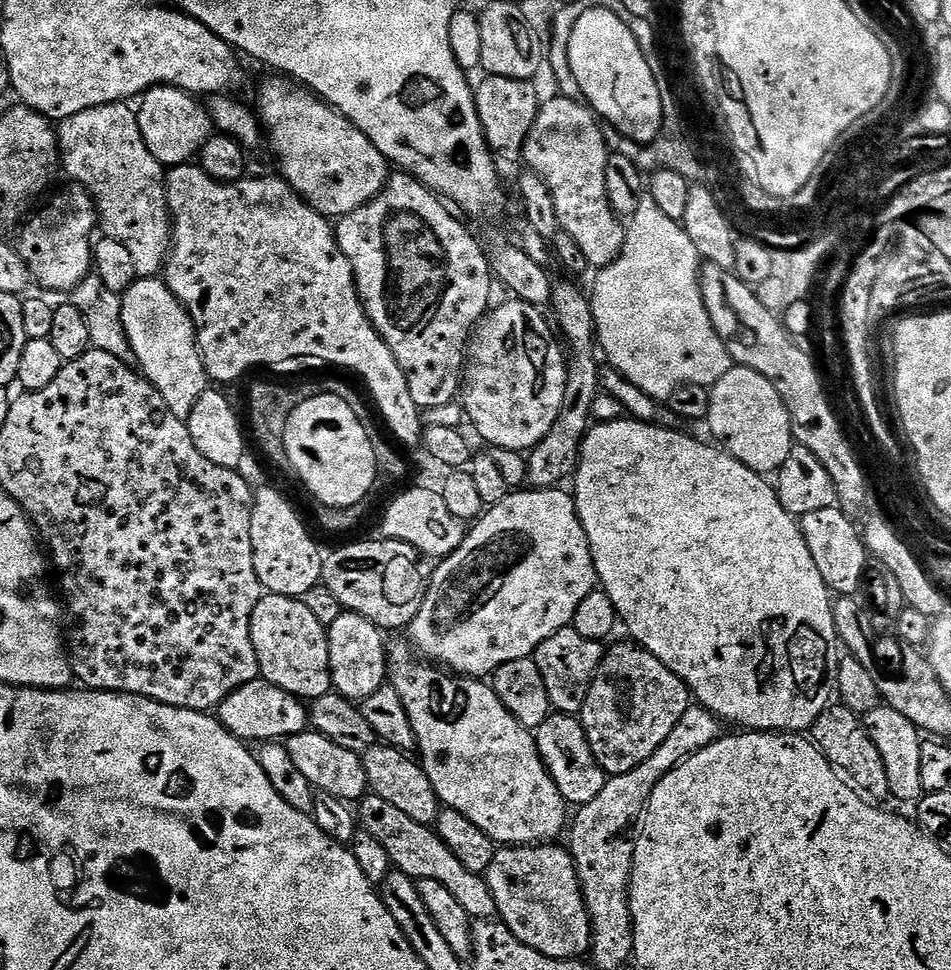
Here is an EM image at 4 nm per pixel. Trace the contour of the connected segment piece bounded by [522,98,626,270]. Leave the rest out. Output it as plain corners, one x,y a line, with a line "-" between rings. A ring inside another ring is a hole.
545,99
541,103
540,113
526,138
522,160
546,182
554,198
554,210
558,210
562,231
578,242
582,254
586,254
586,262
599,270
619,258
626,231
606,194
606,162
610,147
604,141
605,129
598,123
591,108
583,103
555,99

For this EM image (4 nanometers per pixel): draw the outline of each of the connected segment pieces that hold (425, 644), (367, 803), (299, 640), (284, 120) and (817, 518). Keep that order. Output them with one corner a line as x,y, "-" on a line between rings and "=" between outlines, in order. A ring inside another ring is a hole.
563,487
509,491
502,502
491,505
465,531
458,550
435,565
422,610
418,610
406,629
411,647
425,661
435,662
465,678
488,678
506,662
535,657
538,646
550,634
571,625
574,610
578,610
586,594
597,591
598,581
573,493
564,491
=
367,795
358,804
358,824
363,831
374,834
378,842
382,842
382,850
390,854
393,865
399,871
411,876
413,880
433,879
446,886
454,899
466,910
466,914
473,921
495,920
498,913
494,894
490,894
490,886
487,879
479,872
466,870
458,858
442,842
442,838
429,825
414,822
414,818
399,812
386,798
378,798
374,795
-
360,808
360,812
359,812
=
261,595
252,611
250,634
258,658
260,676
268,683
297,696
304,702
322,698
333,691
328,634
306,610
303,599
294,596
=
288,78
268,80
256,96
255,111
260,117
261,125
272,136
272,152
276,155
279,175
291,188
307,202
315,212
321,212
329,218
339,218
358,210
370,202
384,189
390,175
389,161
384,155
335,108
329,106
309,89
=
837,506
813,510
811,514
799,517
798,520
806,550
810,550
810,558
814,558
814,566
818,566
822,582
826,582
829,593
837,597
856,596
859,593
864,571
868,568
868,560
870,561
870,553
864,545
861,529
851,519
855,520
845,509

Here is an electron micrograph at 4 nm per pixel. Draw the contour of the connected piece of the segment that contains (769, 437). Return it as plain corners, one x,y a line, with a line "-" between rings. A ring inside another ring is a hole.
733,366
717,384
711,385
710,391
706,424
712,427
712,432
716,435
715,443
750,470
761,474
779,473
782,462
786,462
786,457
789,456
790,450
794,446
794,441
788,411
782,398
778,398
778,390
774,390
774,386
770,386
770,382
766,378
762,378
762,374
749,368

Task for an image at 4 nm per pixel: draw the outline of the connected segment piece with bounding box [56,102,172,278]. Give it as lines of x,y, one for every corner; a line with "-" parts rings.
124,102
103,104
59,121
56,128
56,141
60,144
59,167
72,182
92,197
92,203
96,205
99,231
114,238
114,242
122,242
122,246
126,246
134,258
137,277
156,278
163,273
164,261
172,246
172,218
168,214
168,199
164,189
166,168
156,161
150,150
146,150
146,142
142,142
142,130
138,130
136,113
128,107

